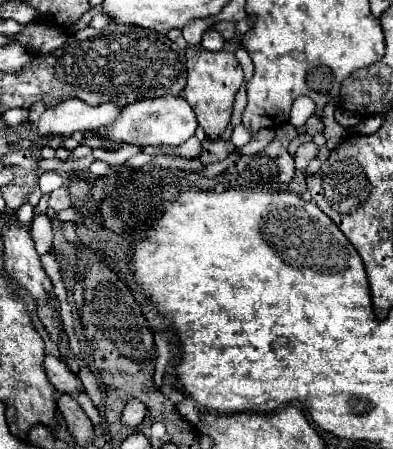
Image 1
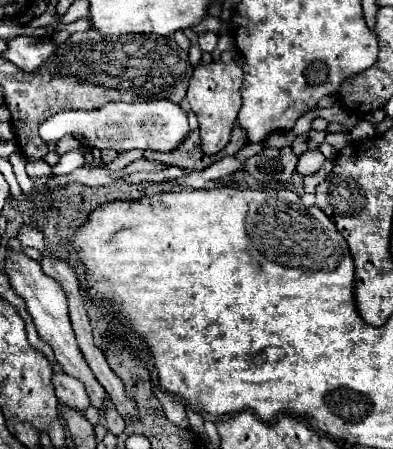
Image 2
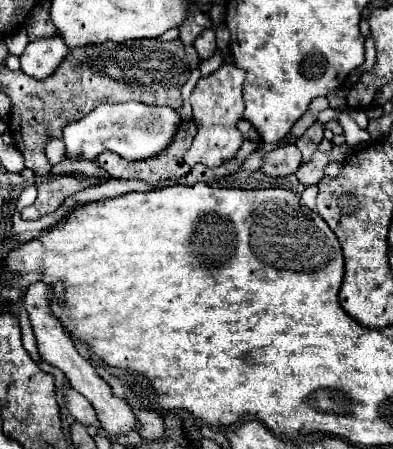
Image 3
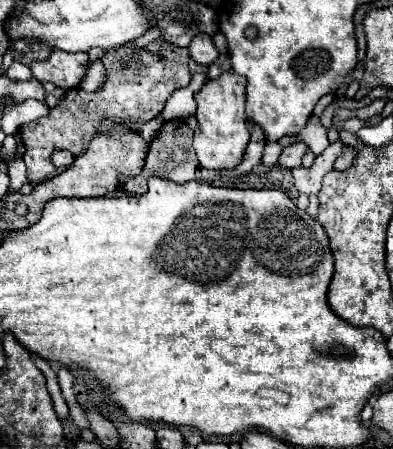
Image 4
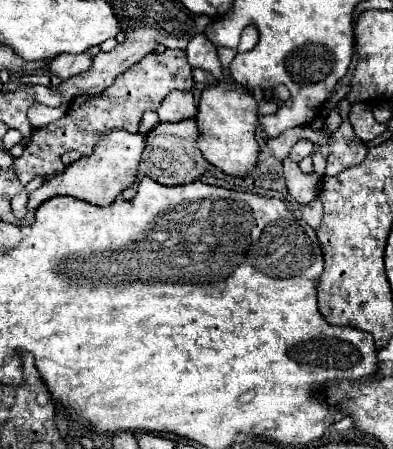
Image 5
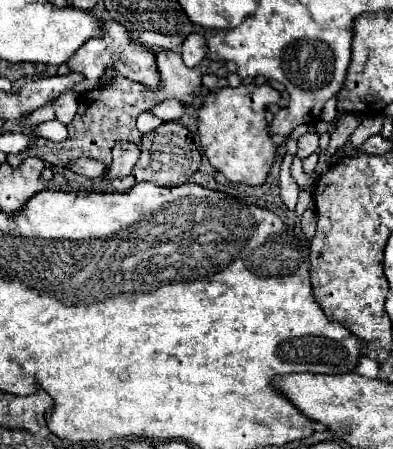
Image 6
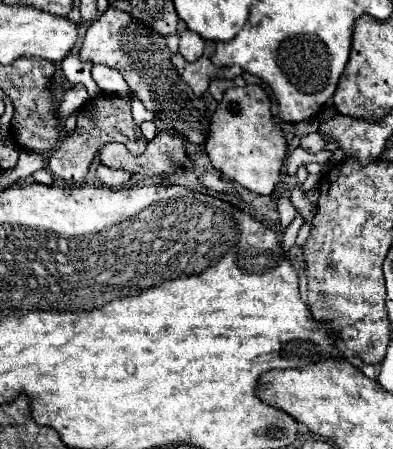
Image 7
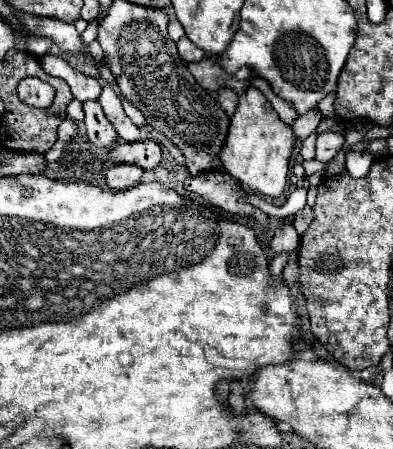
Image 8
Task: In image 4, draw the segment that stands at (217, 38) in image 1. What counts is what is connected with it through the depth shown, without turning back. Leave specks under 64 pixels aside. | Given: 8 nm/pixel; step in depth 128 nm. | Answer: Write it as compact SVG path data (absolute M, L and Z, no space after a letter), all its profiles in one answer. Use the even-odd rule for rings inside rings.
M204 34L194 36L192 38L192 44L188 46L188 50L190 50L192 60L198 62L198 64L204 64L204 66L212 64L218 58L218 50L216 50L212 38L210 36L204 36Z

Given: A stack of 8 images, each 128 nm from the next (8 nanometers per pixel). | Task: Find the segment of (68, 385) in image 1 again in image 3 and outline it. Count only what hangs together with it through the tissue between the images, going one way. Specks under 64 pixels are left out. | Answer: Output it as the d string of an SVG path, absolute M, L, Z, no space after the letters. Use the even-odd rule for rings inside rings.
M64 388L64 402L66 402L68 412L70 412L70 414L80 422L80 424L100 428L92 404L90 404L84 396L80 396L74 388Z

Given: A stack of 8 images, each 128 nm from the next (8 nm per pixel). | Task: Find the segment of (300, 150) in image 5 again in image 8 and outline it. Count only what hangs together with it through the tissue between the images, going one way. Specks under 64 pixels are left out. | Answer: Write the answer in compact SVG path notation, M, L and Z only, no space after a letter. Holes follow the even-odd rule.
M324 132L316 140L316 160L330 162L336 156L338 150L342 150L346 144L344 134L338 132Z

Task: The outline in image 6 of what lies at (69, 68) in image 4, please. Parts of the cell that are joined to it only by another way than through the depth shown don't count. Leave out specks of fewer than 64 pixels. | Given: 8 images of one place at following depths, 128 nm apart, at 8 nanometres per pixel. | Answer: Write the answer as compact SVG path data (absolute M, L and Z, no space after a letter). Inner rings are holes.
M106 20L104 22L104 36L96 36L92 40L86 40L86 44L80 46L80 52L76 52L76 56L72 56L72 60L68 60L68 66L74 72L80 72L80 74L86 76L88 84L84 86L84 92L98 86L98 80L104 74L104 68L112 68L118 74L126 76L128 80L144 84L148 90L154 90L160 84L160 74L156 72L156 54L154 54L154 50L132 42L130 32L116 20Z

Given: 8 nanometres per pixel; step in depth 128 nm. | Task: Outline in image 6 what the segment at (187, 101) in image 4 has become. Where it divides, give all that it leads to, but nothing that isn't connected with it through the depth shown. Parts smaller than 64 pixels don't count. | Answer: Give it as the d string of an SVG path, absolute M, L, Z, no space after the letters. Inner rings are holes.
M164 100L164 102L156 104L150 112L154 116L158 116L160 120L170 122L170 120L178 120L184 114L184 106L178 100Z

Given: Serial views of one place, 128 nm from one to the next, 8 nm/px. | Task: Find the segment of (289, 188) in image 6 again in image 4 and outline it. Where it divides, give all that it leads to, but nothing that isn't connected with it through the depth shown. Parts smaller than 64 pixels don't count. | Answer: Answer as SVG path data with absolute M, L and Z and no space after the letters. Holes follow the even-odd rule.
M334 142L314 160L314 164L310 168L302 168L302 166L292 168L292 176L294 176L294 184L296 184L298 192L306 194L306 196L318 194L324 174L332 170L332 164L334 164L336 156L340 156L344 152L344 148L346 146L342 142Z

